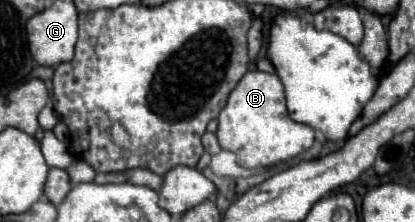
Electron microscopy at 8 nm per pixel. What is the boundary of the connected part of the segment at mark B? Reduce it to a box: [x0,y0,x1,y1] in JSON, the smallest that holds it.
[217,70,315,168]

